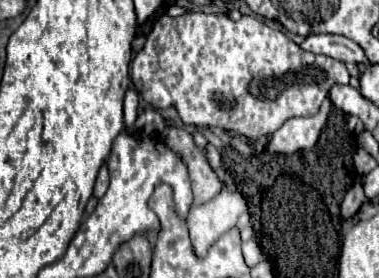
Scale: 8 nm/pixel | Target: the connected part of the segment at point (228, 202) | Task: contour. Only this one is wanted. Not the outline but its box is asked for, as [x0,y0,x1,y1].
[187,188,245,258]

